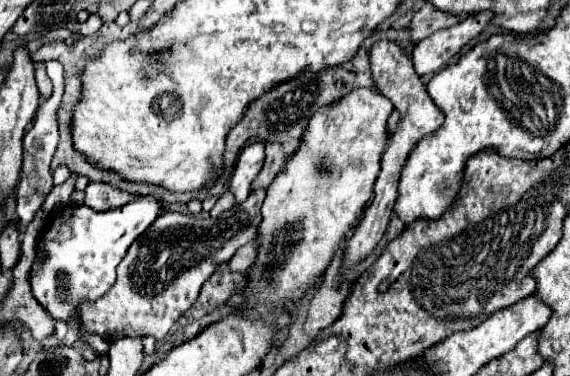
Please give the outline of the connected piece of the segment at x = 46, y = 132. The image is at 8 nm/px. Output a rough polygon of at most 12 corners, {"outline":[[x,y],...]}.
{"outline":[[46,62],[53,93],[24,137],[18,219],[24,229],[52,189],[64,68]]}

